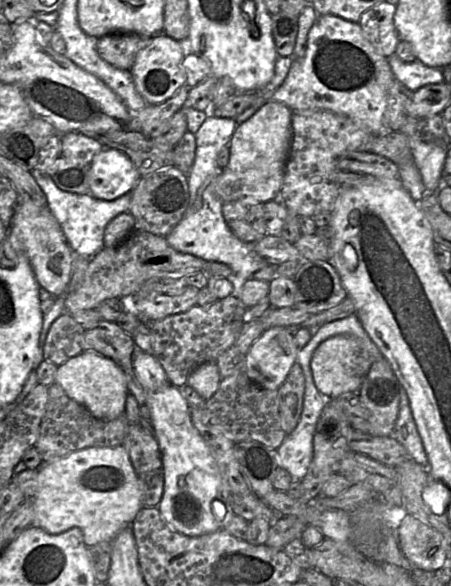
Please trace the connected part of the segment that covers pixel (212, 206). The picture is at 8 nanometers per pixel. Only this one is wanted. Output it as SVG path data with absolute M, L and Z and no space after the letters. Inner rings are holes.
M187 105L183 108L187 131L195 134L196 152L192 167L187 173L189 202L179 223L165 236L168 244L178 252L202 258L207 262L226 264L231 268L237 288L262 268L269 265L254 249L254 244L241 241L228 227L222 214L222 201L215 192L215 182L220 174L216 165L219 152L229 145L239 125L235 118L209 116L208 111L195 110Z

